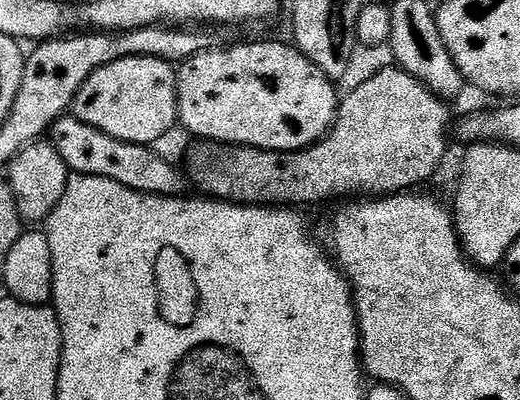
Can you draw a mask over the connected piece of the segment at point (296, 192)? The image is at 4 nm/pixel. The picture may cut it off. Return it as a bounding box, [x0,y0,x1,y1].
[190,66,450,206]

